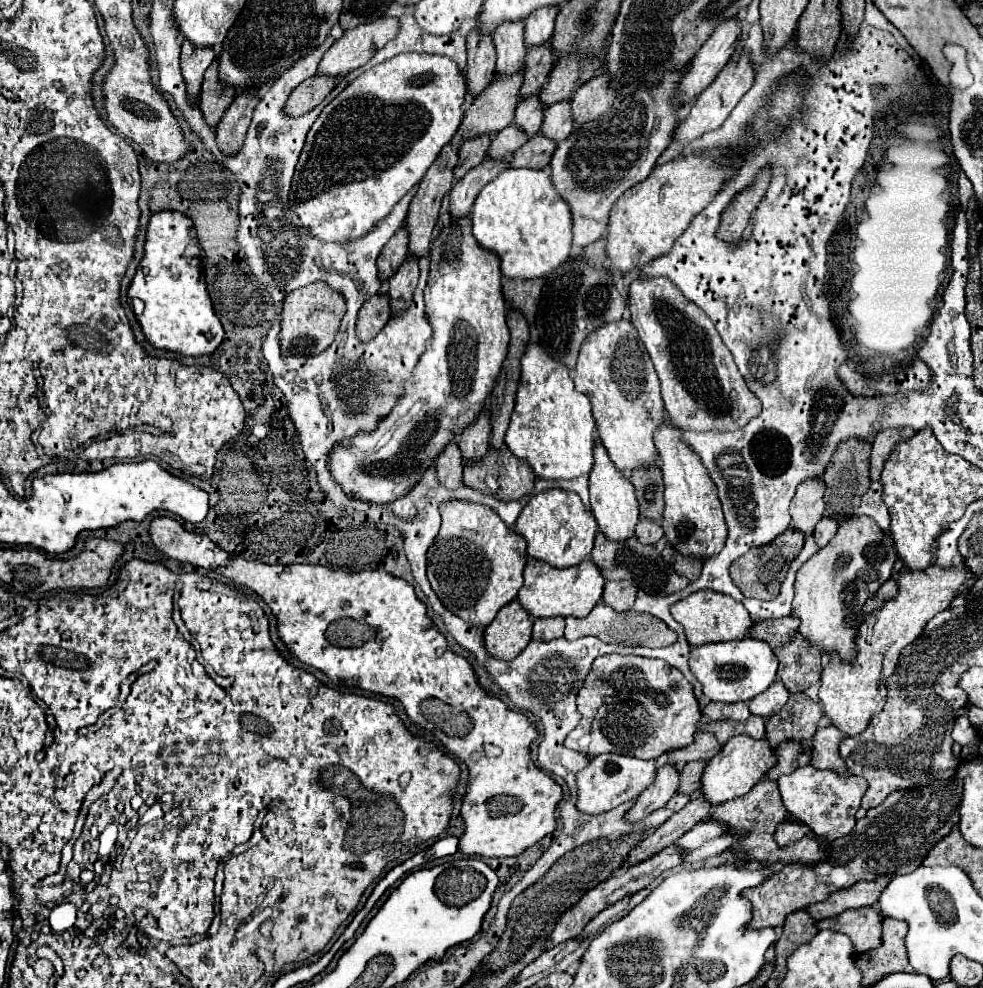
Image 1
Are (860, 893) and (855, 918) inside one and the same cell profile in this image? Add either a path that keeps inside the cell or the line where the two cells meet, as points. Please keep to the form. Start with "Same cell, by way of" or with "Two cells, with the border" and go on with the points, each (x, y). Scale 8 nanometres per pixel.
Two cells, with the border (817, 922), (829, 919), (830, 917), (836, 917), (836, 915), (840, 915), (840, 913), (850, 909), (877, 905)

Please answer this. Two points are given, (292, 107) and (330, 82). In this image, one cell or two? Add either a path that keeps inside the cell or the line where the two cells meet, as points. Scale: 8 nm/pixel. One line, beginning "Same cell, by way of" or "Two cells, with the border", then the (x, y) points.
Same cell, by way of (306, 95)

